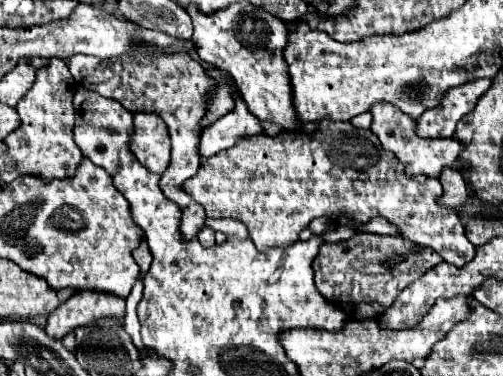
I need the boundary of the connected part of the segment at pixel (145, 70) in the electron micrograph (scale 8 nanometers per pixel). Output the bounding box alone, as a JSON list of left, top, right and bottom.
[68,46,210,240]

